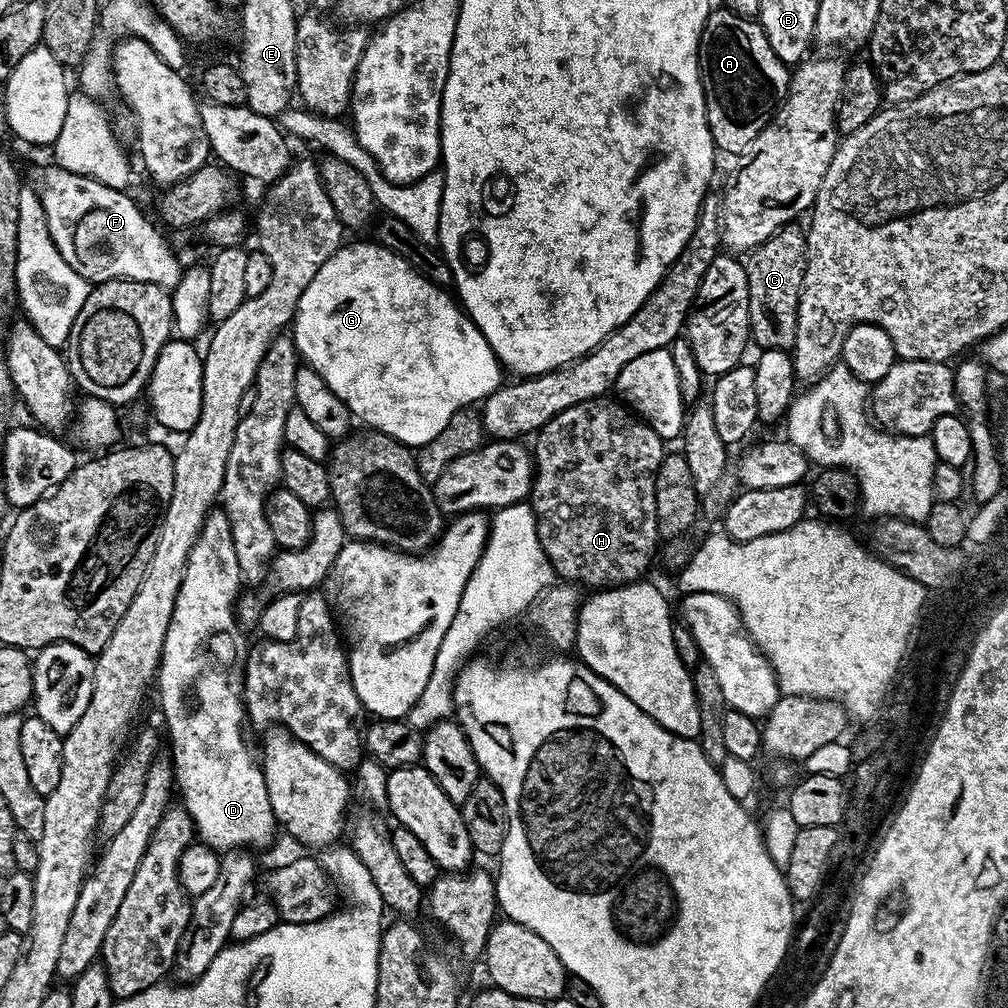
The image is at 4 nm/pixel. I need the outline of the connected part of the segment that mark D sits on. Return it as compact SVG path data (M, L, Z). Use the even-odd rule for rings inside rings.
M213 510L208 513L204 520L202 530L190 550L190 558L186 562L186 570L182 574L182 586L178 590L178 598L174 602L174 614L170 626L166 630L166 642L164 652L160 655L160 666L158 669L158 684L160 680L160 708L164 711L164 720L168 723L168 736L172 739L172 753L170 759L174 769L174 784L178 789L178 796L182 799L182 806L190 814L194 825L194 832L203 843L210 848L217 850L257 850L264 848L278 833L278 825L274 818L274 810L270 806L270 794L266 790L266 778L264 777L263 767L252 757L252 752L248 749L248 744L244 741L244 724L246 725L246 713L244 710L244 664L248 661L249 641L244 641L245 629L239 620L236 619L237 599L241 595L242 577L238 558L234 554L234 542L230 534L230 522L222 510ZM192 688L192 696L196 699L196 705L189 710L184 705L184 699L188 696L188 691Z

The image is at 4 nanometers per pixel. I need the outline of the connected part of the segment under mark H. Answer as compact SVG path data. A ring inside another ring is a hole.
M612 398L578 402L578 406L570 406L570 410L562 410L562 414L550 418L550 422L543 424L540 431L535 433L534 440L536 440L536 448L534 447L534 475L530 503L532 512L536 515L538 538L542 542L542 550L546 554L546 558L552 564L553 573L561 581L575 582L580 586L593 584L591 587L596 590L639 581L643 577L640 575L652 564L652 554L655 550L657 553L658 550L658 544L656 548L658 533L656 531L656 511L654 510L654 482L658 474L658 466L666 455L665 441L648 423L633 415L623 403L615 404Z

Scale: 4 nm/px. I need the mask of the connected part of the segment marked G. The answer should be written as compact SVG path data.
M379 242L371 243L345 243L330 258L326 258L326 262L322 262L322 270L314 274L310 286L306 286L306 294L302 294L298 302L296 319L291 325L290 335L296 341L296 350L300 354L301 361L318 374L322 374L326 386L330 386L330 390L334 390L334 394L338 394L338 398L346 402L346 406L359 423L361 420L369 429L385 432L387 436L393 436L395 440L403 444L419 446L430 442L430 438L438 438L446 422L454 418L459 408L467 408L477 402L482 402L496 388L501 387L502 365L497 360L494 350L486 342L482 330L478 330L476 323L469 318L467 312L458 303L457 297L447 287L430 282L430 278L418 274L418 270L414 270L414 266L406 262L406 258L402 258L396 252L391 252L389 248L383 248Z

